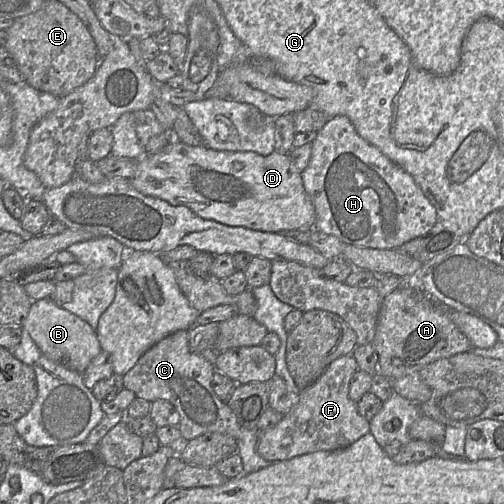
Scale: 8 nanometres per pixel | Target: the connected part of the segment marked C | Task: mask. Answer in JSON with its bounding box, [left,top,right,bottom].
[123,330,241,441]

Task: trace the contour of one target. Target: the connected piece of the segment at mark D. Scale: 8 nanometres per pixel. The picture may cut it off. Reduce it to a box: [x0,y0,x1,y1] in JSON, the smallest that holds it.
[131,139,315,233]

